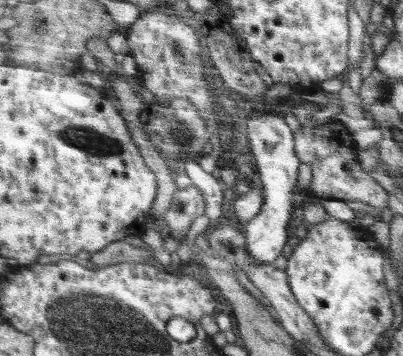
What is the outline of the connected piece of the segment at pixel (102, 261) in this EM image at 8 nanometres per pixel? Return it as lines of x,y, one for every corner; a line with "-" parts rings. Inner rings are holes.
120,240
108,244
106,248
101,249
99,252
94,252
88,261
91,261
96,268
106,268
126,262
140,262
142,265
165,271
164,266
153,257
148,243
146,247
142,250
142,248
133,247
131,244
124,242
124,240

